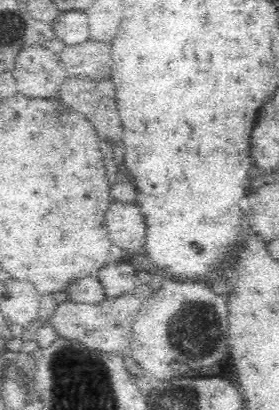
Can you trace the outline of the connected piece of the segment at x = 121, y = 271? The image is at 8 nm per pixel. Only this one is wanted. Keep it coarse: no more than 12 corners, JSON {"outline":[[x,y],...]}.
{"outline":[[115,262],[99,270],[109,299],[133,290],[141,275],[133,264]]}

